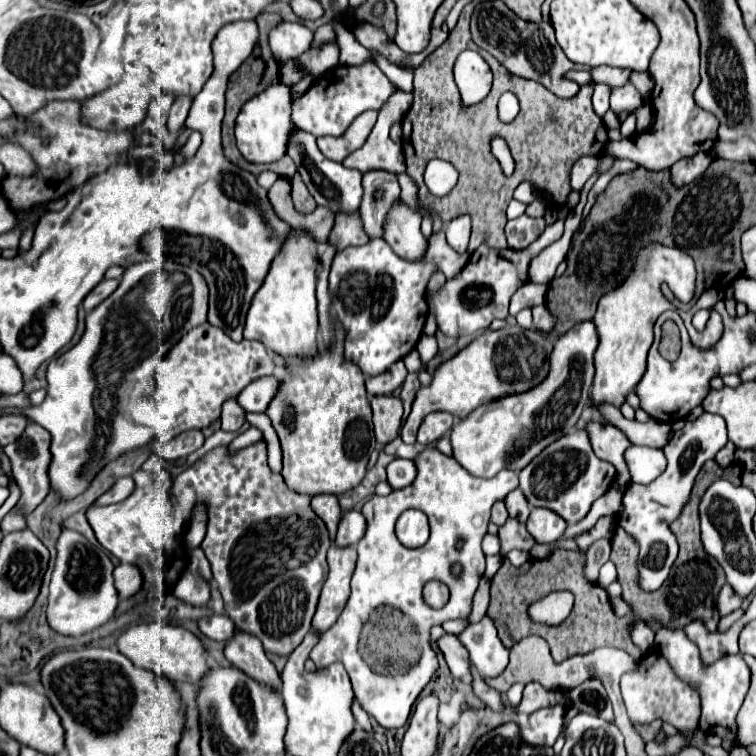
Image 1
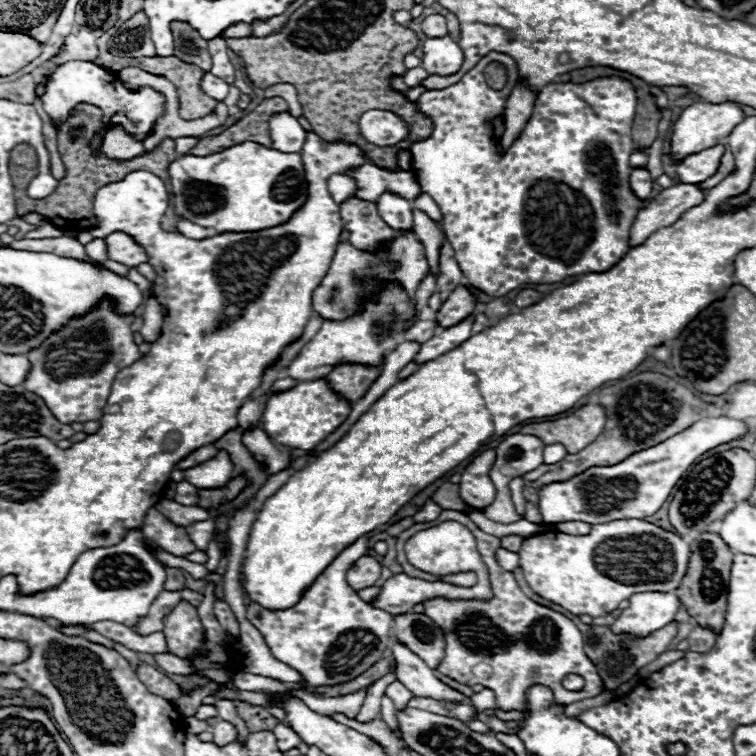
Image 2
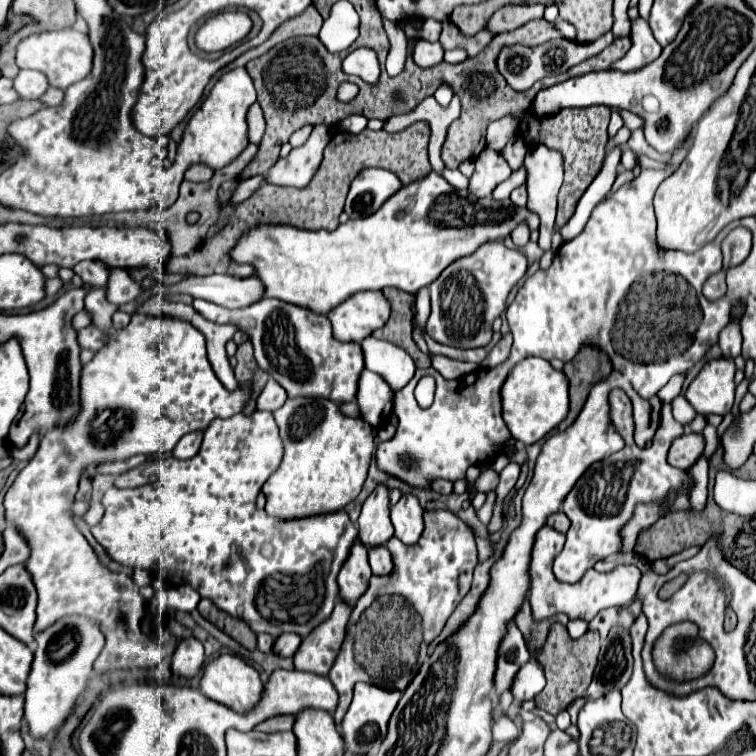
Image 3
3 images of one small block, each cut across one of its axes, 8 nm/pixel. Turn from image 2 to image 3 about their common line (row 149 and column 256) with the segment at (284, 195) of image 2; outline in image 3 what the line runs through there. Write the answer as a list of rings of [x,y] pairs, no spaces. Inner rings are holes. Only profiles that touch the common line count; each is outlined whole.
[[[430,172],[426,178],[400,188],[396,196],[392,196],[372,216],[348,220],[346,224],[340,224],[334,232],[308,232],[294,226],[258,226],[234,246],[232,258],[238,264],[252,264],[256,268],[256,274],[266,284],[266,298],[278,298],[304,306],[316,314],[326,314],[348,296],[364,290],[382,290],[386,286],[394,286],[404,292],[418,292],[420,288],[430,286],[432,280],[436,280],[440,272],[452,262],[476,252],[476,248],[480,244],[486,244],[488,240],[504,240],[512,234],[512,228],[522,222],[528,224],[530,230],[538,230],[540,224],[534,212],[514,206],[510,198],[476,198],[466,190],[452,188],[442,176]]]

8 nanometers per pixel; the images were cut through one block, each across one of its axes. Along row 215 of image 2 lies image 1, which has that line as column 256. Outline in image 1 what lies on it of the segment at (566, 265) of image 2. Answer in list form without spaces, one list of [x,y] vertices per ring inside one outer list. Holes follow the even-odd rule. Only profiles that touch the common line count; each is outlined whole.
[[[264,440],[236,452],[228,446],[218,446],[206,452],[198,462],[174,478],[170,494],[178,534],[190,526],[190,516],[196,504],[206,506],[208,532],[202,542],[202,550],[212,566],[214,580],[224,598],[226,614],[234,620],[236,628],[256,636],[264,650],[288,656],[310,632],[310,620],[328,576],[326,552],[330,548],[330,538],[326,524],[310,506],[310,496],[292,492],[284,484],[282,476],[270,470]]]

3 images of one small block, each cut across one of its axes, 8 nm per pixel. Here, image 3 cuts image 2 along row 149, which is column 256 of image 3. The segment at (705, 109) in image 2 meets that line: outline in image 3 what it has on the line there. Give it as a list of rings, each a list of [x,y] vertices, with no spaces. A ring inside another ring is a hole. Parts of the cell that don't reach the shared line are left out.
[[[222,654],[214,662],[210,662],[204,668],[200,686],[208,698],[212,698],[240,714],[248,714],[252,708],[256,708],[256,702],[260,700],[260,696],[264,696],[264,682],[262,682],[260,674],[250,664],[246,664],[242,658],[232,656],[232,654]]]

